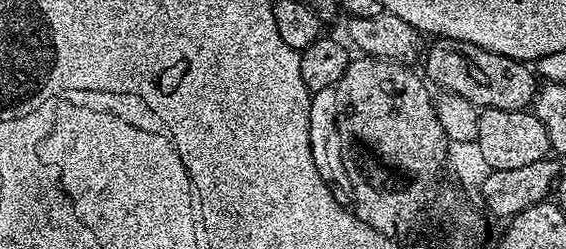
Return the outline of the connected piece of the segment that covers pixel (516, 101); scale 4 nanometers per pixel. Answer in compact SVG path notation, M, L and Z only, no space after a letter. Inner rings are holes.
M439 37L430 42L423 53L423 73L430 82L433 80L438 85L438 90L463 95L463 99L477 106L478 110L528 110L536 101L539 78L526 62L495 51L487 51L475 43L467 43L455 37Z

